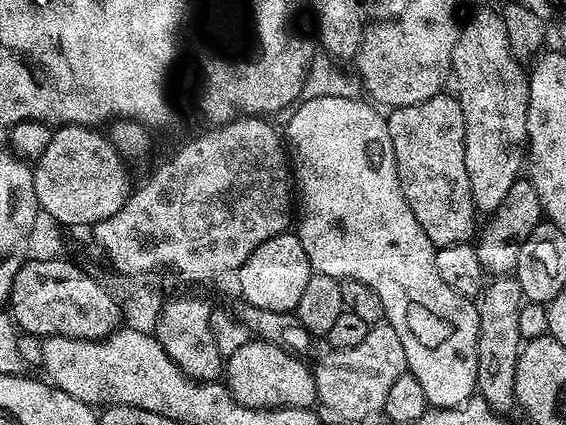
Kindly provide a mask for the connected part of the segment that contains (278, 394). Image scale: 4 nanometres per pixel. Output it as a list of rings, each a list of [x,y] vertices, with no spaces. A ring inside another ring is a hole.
[[[251,339],[224,361],[224,384],[230,394],[240,403],[253,409],[308,409],[318,401],[318,392],[311,366],[305,365],[301,356],[272,347],[272,343]]]

